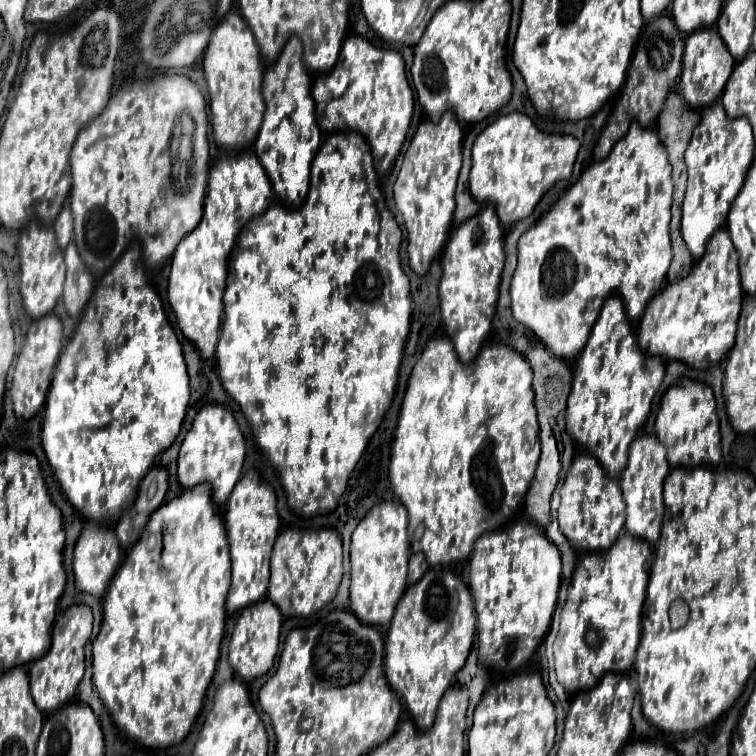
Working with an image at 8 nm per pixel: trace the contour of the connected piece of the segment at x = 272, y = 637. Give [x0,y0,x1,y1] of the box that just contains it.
[227,600,283,682]

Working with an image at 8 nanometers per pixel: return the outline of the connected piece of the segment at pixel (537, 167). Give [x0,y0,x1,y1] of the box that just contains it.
[469,112,579,228]

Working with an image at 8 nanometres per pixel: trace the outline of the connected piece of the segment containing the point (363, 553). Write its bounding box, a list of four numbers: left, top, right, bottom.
[351,500,409,626]

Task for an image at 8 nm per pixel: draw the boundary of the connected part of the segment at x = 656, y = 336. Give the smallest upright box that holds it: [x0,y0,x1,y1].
[637,228,743,368]

